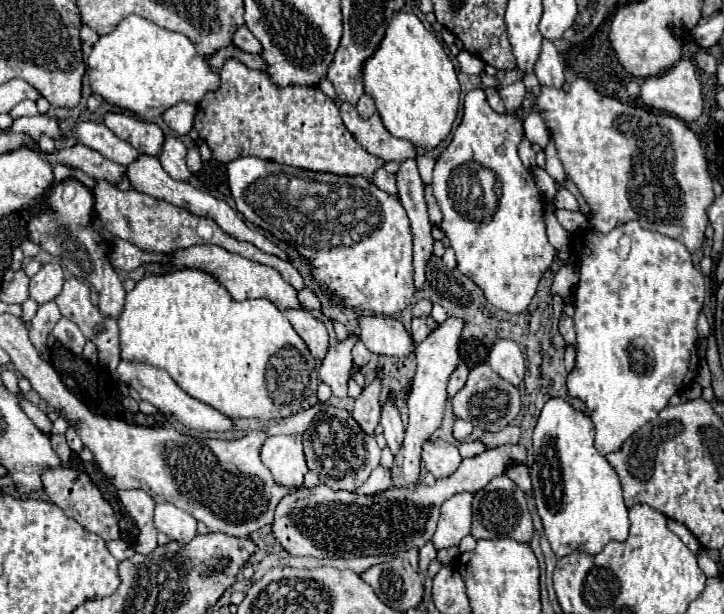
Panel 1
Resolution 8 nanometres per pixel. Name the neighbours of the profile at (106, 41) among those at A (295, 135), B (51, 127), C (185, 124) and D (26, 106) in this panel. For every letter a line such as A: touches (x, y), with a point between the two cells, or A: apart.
A: touches (211, 90)
B: apart
C: touches (178, 103)
D: apart

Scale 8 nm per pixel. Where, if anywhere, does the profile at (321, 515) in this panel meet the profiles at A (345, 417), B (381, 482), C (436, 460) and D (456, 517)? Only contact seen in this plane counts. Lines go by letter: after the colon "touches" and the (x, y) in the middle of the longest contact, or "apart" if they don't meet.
A: touches (335, 489)
B: touches (371, 494)
C: touches (453, 472)
D: touches (440, 506)

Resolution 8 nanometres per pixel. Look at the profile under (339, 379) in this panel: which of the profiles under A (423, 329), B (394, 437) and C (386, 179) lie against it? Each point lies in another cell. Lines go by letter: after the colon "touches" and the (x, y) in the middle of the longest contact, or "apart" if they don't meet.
A: apart
B: apart
C: apart

